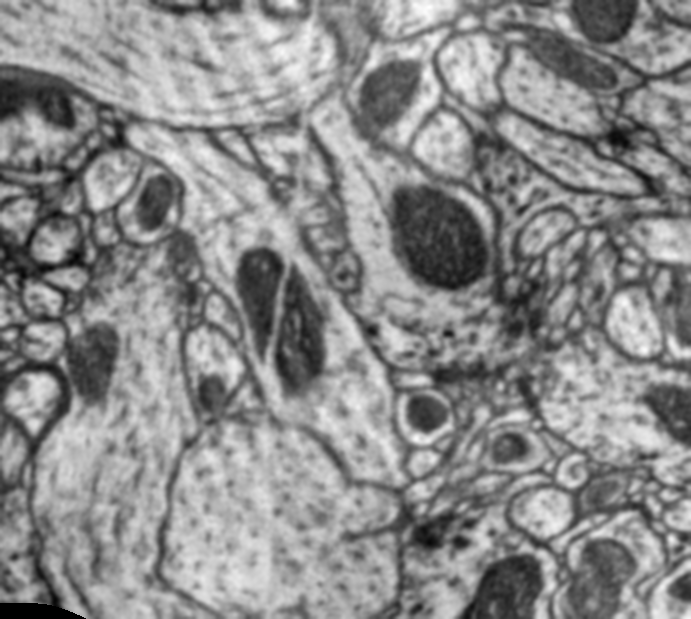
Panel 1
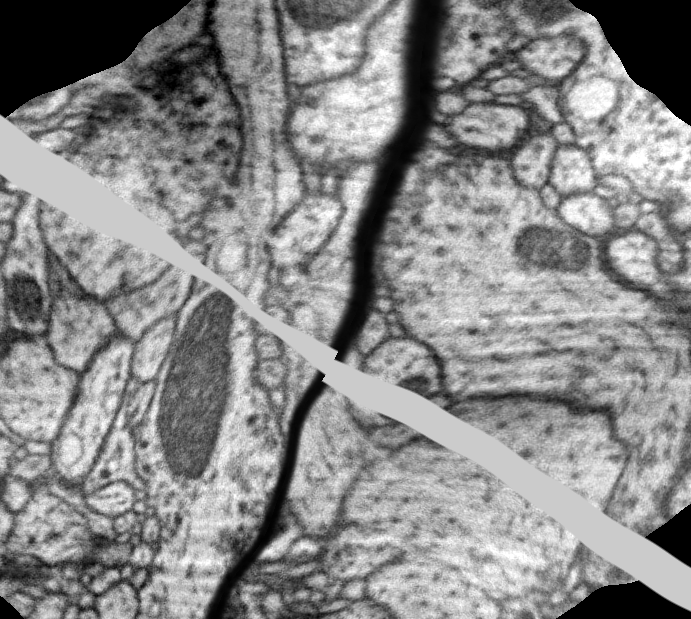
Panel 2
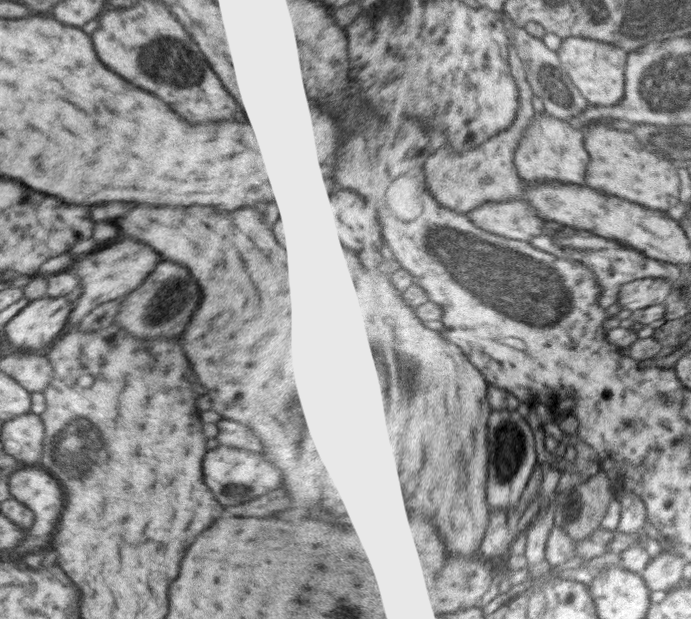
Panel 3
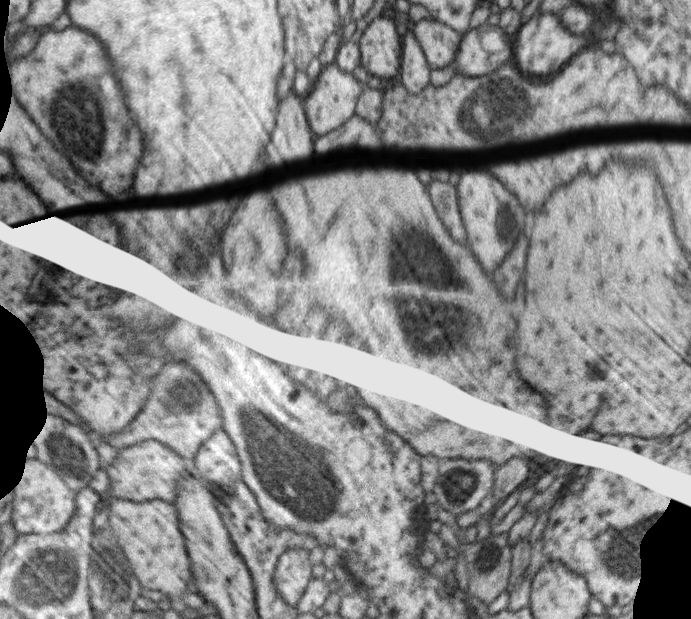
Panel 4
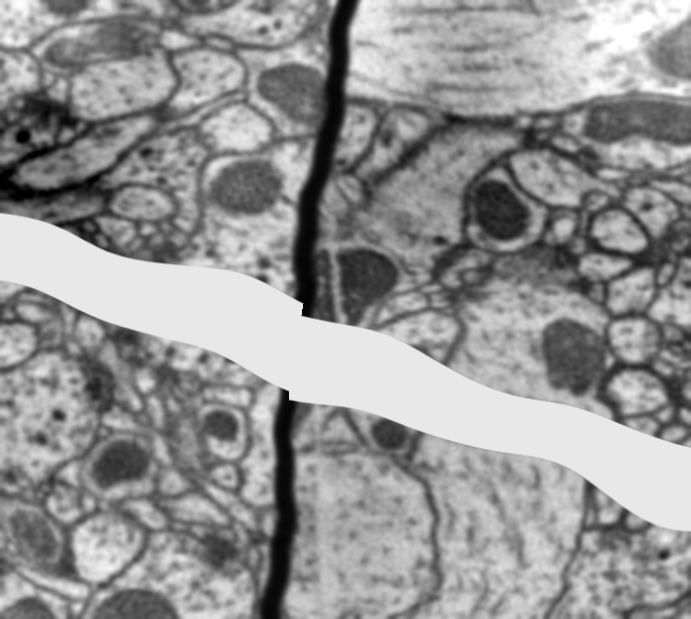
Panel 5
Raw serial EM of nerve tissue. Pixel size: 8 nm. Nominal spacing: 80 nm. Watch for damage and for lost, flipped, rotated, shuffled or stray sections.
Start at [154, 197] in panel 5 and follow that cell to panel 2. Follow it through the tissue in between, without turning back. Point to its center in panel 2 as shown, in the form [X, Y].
[113, 501]

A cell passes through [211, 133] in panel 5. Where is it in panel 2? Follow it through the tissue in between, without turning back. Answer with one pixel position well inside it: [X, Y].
[149, 353]

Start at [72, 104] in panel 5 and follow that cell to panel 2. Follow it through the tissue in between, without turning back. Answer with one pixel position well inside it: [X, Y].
[33, 392]

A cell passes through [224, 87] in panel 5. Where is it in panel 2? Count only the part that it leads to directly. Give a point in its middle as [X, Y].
[78, 329]

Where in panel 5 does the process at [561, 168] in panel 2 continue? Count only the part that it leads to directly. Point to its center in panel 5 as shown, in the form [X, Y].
[631, 295]

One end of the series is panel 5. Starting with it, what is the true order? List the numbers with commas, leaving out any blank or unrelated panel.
5, 1, 4, 3, 2

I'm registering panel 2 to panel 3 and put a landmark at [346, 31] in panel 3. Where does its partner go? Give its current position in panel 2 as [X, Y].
[216, 67]

